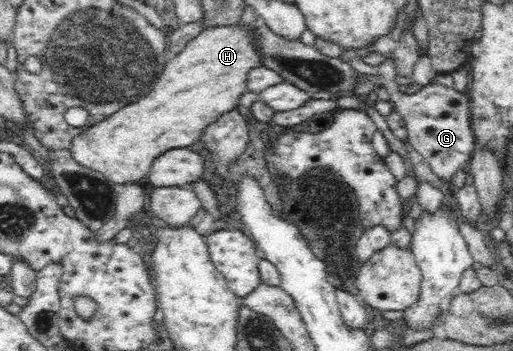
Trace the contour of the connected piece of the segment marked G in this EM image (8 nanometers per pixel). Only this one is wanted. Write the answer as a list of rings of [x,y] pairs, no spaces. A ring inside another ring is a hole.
[[[363,52],[353,58],[351,67],[359,75],[377,76],[379,85],[385,87],[390,94],[390,102],[394,104],[393,110],[399,113],[404,121],[409,143],[423,156],[433,173],[449,188],[455,173],[459,169],[466,169],[472,153],[476,150],[475,136],[470,126],[468,94],[433,81],[422,86],[421,89],[403,94],[399,91],[399,84],[397,84],[399,72],[391,55],[386,55],[387,63],[367,65],[363,62],[362,54]]]

